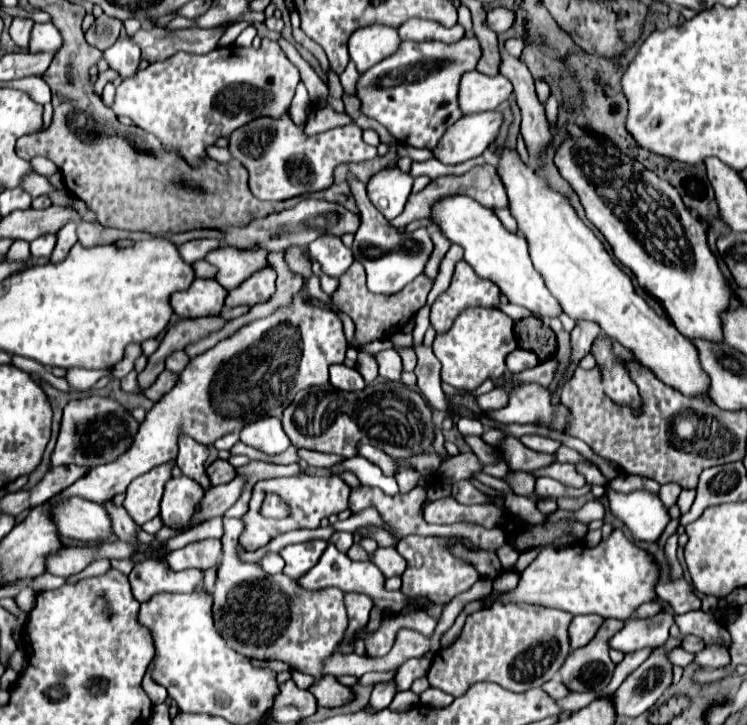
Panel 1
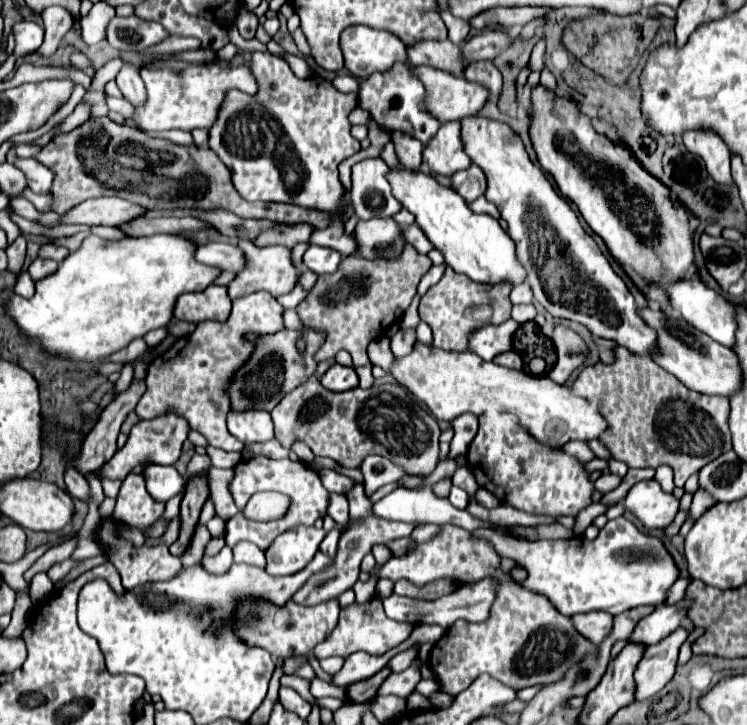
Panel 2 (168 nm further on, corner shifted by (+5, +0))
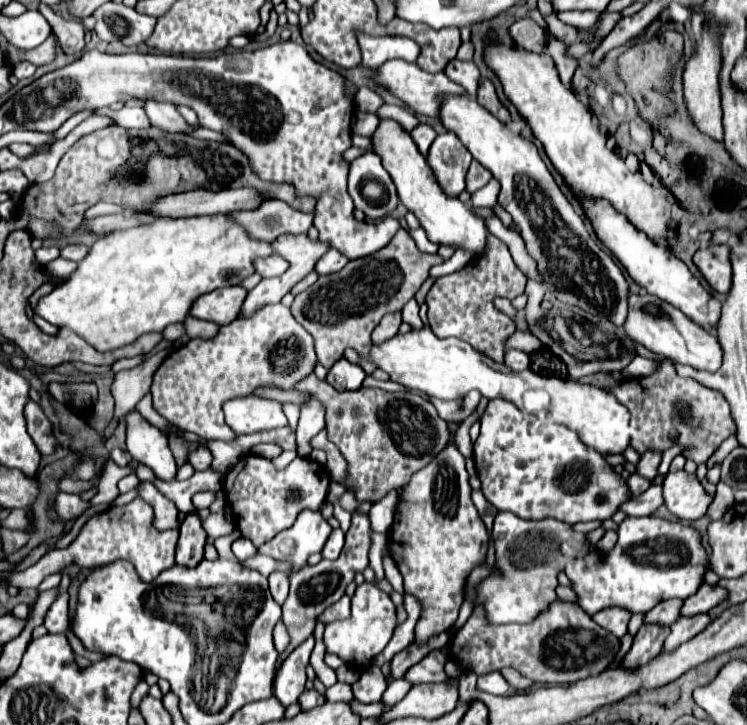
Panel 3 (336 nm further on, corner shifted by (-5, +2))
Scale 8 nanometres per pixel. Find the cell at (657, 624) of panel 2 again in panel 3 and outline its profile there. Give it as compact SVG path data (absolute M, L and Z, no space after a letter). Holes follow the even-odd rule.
M702 584L696 594L684 600L680 616L694 616L694 614L706 614L710 608L718 606L726 598L726 590L720 586Z

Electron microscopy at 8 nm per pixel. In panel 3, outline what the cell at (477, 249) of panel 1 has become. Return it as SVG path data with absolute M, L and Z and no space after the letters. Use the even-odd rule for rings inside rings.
M382 120L376 134L372 136L374 152L380 154L384 168L394 178L394 184L398 188L400 202L420 220L420 226L426 230L430 242L440 246L454 246L470 252L474 258L476 254L484 254L488 246L488 228L486 220L482 216L476 216L470 206L460 202L456 196L444 194L444 190L438 186L434 170L428 166L426 158L416 148L414 140L402 126L394 120Z

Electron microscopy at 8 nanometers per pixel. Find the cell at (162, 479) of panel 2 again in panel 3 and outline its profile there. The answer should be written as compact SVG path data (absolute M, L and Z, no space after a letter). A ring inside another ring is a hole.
M130 412L126 416L126 424L126 444L132 458L152 468L160 480L174 480L178 466L168 448L168 436L156 426L148 424L138 412Z

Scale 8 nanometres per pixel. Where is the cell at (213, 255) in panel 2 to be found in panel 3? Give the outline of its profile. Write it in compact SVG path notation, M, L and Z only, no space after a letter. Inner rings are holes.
M270 254L270 258L256 258L254 260L254 270L260 276L280 276L286 268L288 268L288 262L278 254Z

